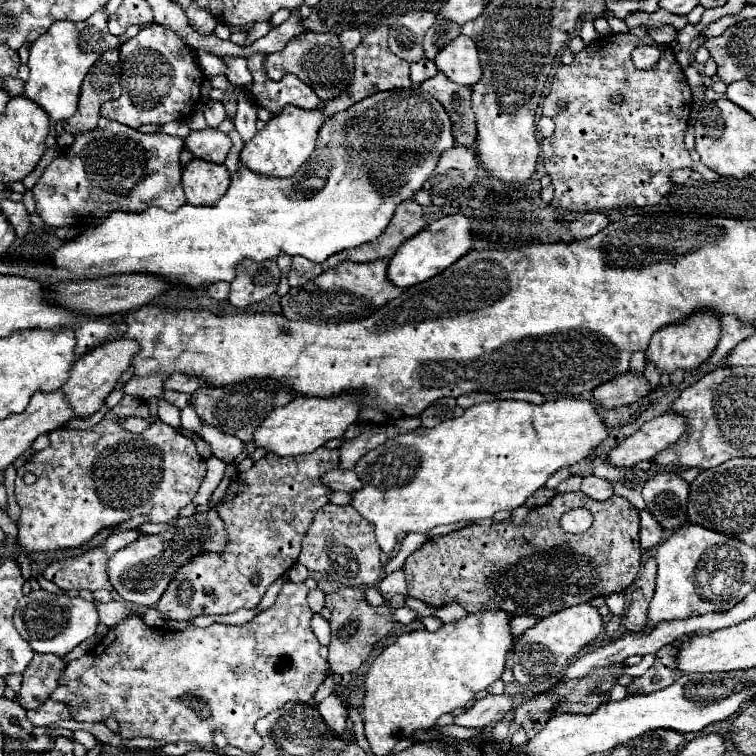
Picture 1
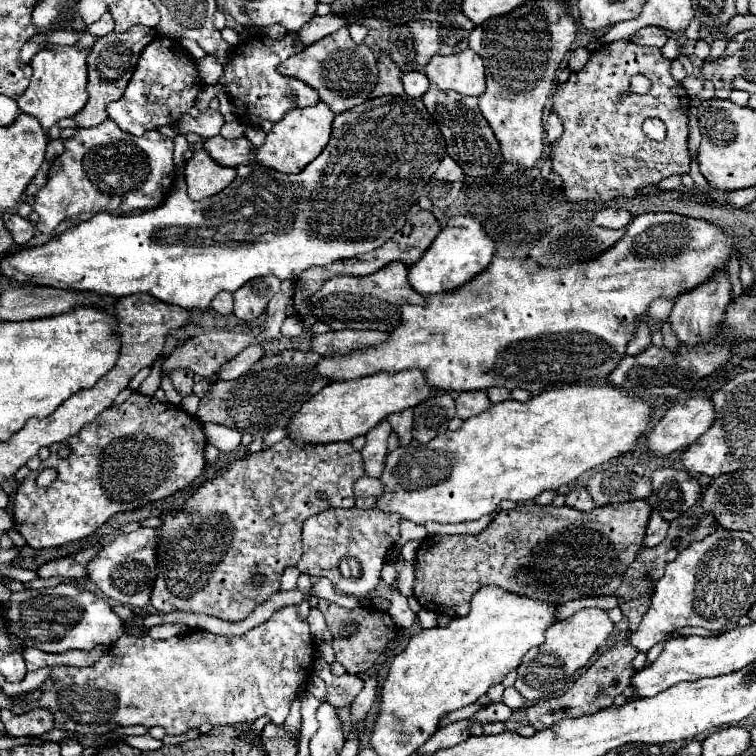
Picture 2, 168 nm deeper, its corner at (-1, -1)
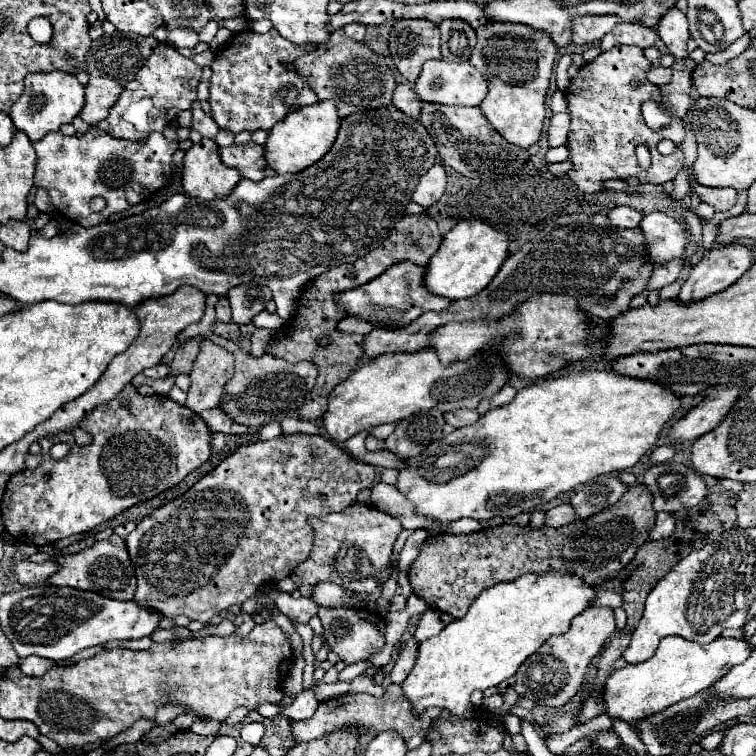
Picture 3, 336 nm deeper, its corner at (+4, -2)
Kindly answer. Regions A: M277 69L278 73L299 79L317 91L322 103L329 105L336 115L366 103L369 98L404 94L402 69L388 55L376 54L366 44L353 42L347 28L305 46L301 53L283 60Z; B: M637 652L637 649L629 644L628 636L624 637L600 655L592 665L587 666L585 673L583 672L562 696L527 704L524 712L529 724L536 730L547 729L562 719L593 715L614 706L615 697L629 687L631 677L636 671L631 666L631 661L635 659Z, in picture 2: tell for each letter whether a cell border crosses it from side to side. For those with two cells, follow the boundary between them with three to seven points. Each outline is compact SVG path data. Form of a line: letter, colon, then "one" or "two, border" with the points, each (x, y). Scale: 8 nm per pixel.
A: two, border (378, 54), (377, 79), (374, 88), (369, 93), (370, 97)
B: one

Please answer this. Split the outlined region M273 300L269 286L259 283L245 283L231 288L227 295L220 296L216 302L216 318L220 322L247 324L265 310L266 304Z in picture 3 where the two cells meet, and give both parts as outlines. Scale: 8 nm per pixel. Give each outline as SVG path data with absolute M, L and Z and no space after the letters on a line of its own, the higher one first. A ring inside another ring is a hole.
M245 283L231 288L227 293L231 306L231 324L247 324L265 310L266 304L273 300L269 286L259 283Z
M227 295L218 298L215 310L217 320L231 324L231 306Z

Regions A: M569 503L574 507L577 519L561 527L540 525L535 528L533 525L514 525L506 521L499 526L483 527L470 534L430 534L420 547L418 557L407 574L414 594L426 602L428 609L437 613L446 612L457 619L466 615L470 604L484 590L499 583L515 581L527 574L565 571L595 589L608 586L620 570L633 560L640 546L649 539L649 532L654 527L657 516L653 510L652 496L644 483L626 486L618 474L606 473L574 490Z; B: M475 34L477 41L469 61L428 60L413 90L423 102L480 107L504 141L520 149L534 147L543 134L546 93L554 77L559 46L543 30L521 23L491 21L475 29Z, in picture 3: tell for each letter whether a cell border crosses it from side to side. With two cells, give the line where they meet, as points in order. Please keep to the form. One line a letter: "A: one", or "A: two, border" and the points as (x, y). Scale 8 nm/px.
A: two, border (629, 486), (612, 505), (585, 518), (577, 519)
B: two, border (469, 60), (481, 73), (486, 82), (486, 94), (479, 103), (479, 106)

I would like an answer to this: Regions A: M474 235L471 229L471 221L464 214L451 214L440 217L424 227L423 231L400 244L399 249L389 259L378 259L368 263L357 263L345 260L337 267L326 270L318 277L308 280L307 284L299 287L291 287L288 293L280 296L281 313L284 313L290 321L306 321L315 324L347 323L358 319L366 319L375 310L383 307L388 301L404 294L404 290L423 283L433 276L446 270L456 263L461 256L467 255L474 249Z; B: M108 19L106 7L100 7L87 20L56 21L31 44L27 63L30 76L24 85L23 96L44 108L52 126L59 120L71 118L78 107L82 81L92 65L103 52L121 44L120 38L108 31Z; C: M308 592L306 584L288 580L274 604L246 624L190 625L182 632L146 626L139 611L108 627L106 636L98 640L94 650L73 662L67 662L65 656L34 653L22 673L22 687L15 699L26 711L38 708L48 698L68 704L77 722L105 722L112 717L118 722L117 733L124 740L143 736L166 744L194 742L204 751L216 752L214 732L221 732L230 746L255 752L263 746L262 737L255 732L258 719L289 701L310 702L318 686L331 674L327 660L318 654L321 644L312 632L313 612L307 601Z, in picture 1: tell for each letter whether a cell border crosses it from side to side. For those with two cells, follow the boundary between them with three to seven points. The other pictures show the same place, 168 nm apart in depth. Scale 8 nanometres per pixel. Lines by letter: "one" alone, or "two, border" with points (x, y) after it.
A: two, border (388, 259), (386, 267), (387, 279), (403, 290)
B: one
C: two, border (69, 662), (60, 673), (58, 683), (50, 695), (51, 697)

